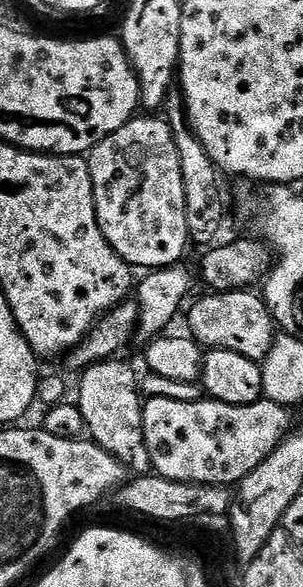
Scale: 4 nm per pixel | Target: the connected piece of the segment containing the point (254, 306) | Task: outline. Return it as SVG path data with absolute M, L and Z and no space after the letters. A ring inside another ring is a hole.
M255 291L206 294L191 310L188 308L187 325L190 336L207 351L236 353L252 363L262 363L269 355L271 345L277 336L277 326L271 320L271 312L262 296Z

